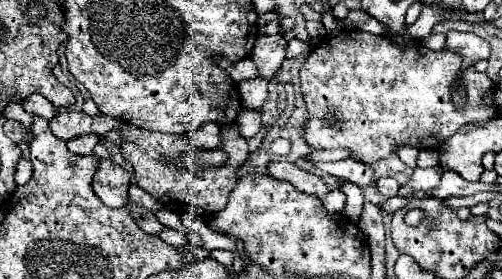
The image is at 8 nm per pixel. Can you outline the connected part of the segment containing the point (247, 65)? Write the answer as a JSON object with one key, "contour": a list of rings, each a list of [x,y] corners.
{"contour":[[[217,58],[217,64],[223,70],[227,70],[227,74],[231,76],[231,80],[235,80],[235,82],[241,82],[241,80],[257,76],[257,68],[255,68],[255,62],[251,58],[245,58],[241,62],[229,62],[225,58]]]}

